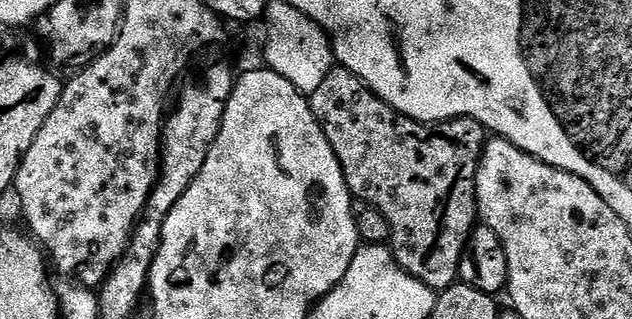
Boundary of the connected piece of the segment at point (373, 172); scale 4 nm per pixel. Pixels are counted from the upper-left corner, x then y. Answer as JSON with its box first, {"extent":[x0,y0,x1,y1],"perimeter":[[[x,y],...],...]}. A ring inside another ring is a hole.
{"extent":[309,65,488,292],"perimeter":[[[335,65],[334,69],[328,72],[328,76],[321,81],[320,88],[314,94],[309,95],[310,107],[328,140],[332,144],[332,152],[336,152],[336,160],[340,160],[340,168],[344,172],[344,180],[348,184],[351,195],[355,199],[367,202],[370,206],[375,206],[388,220],[390,225],[389,245],[394,251],[395,260],[413,277],[420,279],[424,285],[429,286],[435,292],[441,292],[453,286],[459,281],[458,269],[462,263],[462,253],[466,250],[466,242],[470,238],[470,233],[474,230],[476,219],[478,218],[478,201],[476,200],[476,188],[474,181],[478,175],[478,165],[482,159],[482,150],[488,141],[488,131],[486,127],[478,123],[474,118],[451,118],[449,122],[435,122],[427,125],[418,122],[414,118],[409,118],[403,114],[397,114],[388,103],[380,96],[373,94],[365,84],[357,78],[348,68]]]}

